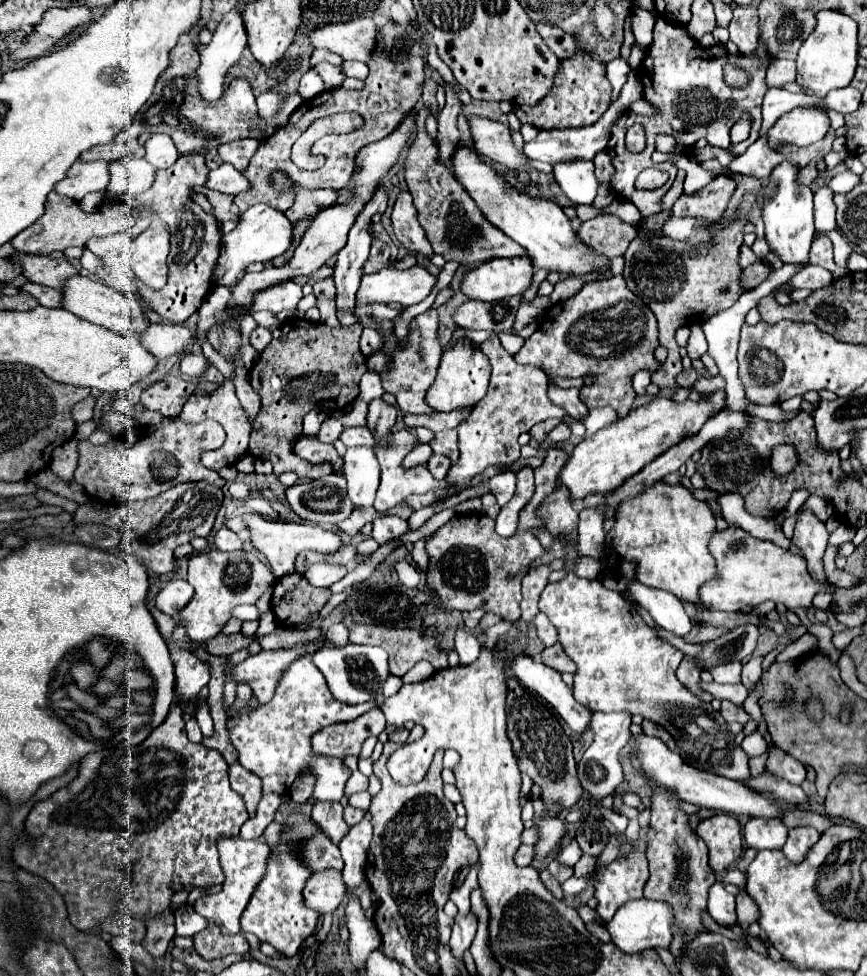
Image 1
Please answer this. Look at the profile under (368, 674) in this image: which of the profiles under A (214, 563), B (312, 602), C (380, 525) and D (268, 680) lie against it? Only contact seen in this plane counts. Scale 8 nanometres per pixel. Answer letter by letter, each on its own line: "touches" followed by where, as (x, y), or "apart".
A: apart
B: apart
C: apart
D: touches (320, 648)

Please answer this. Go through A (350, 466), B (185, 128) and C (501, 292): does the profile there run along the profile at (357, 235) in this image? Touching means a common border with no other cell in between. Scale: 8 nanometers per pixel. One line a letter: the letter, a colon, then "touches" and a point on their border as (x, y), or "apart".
A: apart
B: apart
C: apart

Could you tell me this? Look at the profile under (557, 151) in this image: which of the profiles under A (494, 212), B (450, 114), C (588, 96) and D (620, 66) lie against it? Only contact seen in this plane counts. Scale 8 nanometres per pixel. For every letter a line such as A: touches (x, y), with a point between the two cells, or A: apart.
A: apart
B: apart
C: touches (580, 126)
D: touches (622, 86)

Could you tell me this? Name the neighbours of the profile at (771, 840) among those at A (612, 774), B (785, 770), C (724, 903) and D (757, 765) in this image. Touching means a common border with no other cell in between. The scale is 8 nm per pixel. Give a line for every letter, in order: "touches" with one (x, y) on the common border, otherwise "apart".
A: apart
B: apart
C: apart
D: apart

